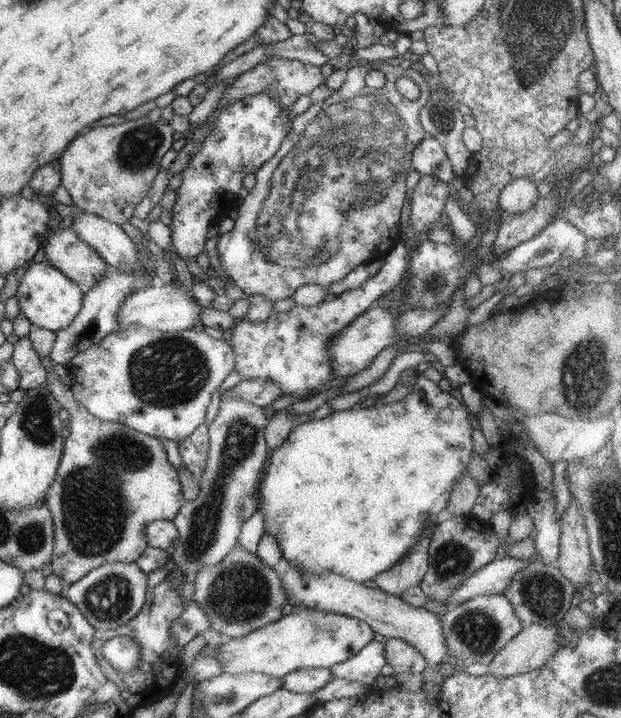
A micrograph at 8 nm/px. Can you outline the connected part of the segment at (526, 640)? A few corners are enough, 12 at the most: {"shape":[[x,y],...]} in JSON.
{"shape":[[523,627],[487,674],[524,674],[558,649],[558,627]]}

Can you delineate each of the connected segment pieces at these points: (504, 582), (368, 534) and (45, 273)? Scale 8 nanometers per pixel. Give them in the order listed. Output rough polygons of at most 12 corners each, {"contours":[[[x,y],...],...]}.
{"contours":[[[510,556],[474,571],[442,604],[502,594],[531,562]],[[406,398],[293,428],[256,490],[309,575],[372,582],[438,524],[466,406]],[[28,265],[15,297],[31,324],[57,333],[82,308],[76,282]]]}

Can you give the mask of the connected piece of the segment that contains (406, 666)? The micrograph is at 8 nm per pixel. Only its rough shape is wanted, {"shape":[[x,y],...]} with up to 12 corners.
{"shape":[[388,639],[386,662],[401,672],[423,672],[427,660],[417,648]]}

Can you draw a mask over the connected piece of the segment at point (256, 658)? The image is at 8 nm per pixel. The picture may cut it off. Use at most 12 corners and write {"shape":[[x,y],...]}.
{"shape":[[302,610],[227,638],[224,673],[281,679],[329,669],[374,638],[369,624]]}

